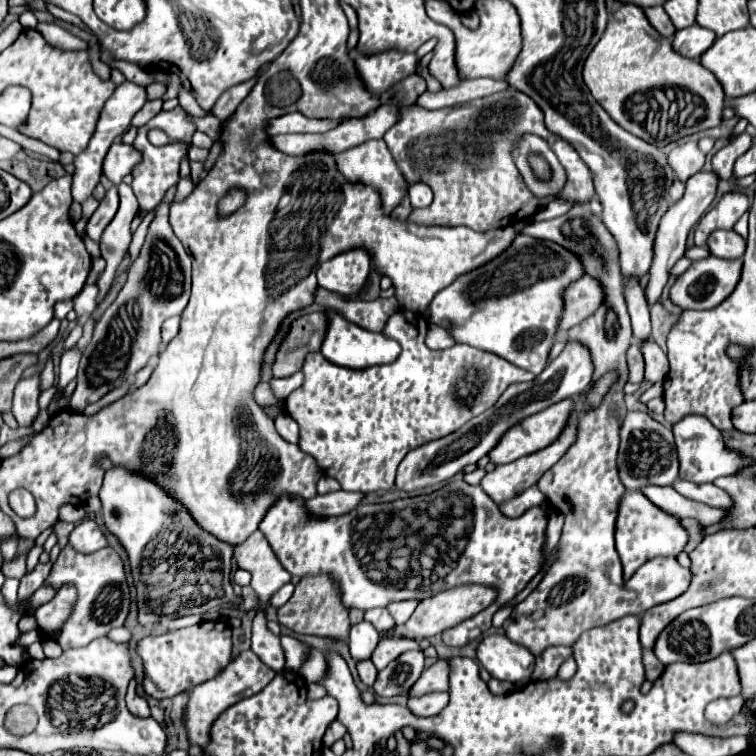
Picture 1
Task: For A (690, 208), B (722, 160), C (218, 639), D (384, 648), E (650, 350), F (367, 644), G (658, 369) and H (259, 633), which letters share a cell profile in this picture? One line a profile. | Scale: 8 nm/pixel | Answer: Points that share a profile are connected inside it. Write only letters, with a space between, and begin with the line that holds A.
A
B
C
D
E G
F
H

